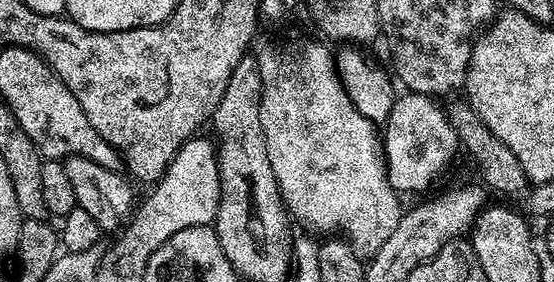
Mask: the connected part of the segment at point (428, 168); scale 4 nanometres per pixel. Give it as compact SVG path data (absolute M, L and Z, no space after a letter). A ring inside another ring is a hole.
M410 91L404 95L396 97L390 116L383 123L387 178L399 194L425 192L448 170L453 155L459 152L457 135L446 109L440 108L434 97Z

